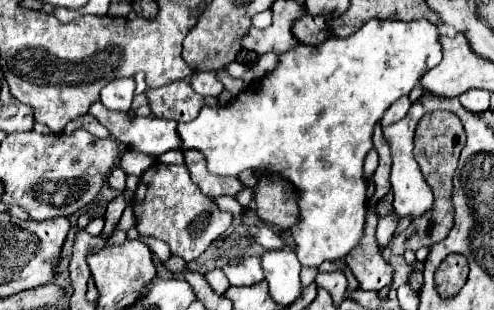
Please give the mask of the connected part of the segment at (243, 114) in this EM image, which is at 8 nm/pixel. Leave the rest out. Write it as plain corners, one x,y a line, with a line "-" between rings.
369,20
365,22
353,36
349,38
337,38
331,36
329,40
325,40
319,46
307,46
307,44
299,44
299,48
291,48
289,52
283,52
279,56
279,64
277,68
269,74
263,76
259,80
255,80
247,90
243,90
235,102
231,106
203,106
199,116
191,122
181,122
177,126
177,132
185,144
185,150
195,148
199,152
205,154
207,158
207,168
213,174
219,176
239,176
243,170
253,168
253,170
271,170
281,174
283,178
287,178
289,182
295,184
295,188
299,190
299,208
301,208
301,222
295,224
291,228
295,244
297,244
297,258
301,262
301,266
321,266
325,260
339,260
343,256
347,256
363,238
365,232
365,208
367,208
367,187
363,174
363,158
365,154
373,148
371,136
373,136
373,126
381,120
383,112
403,94
409,94
421,80
421,76
425,72
429,72
439,60
441,60
441,42
439,42
439,28
425,20
411,20
411,22
403,22
403,20

